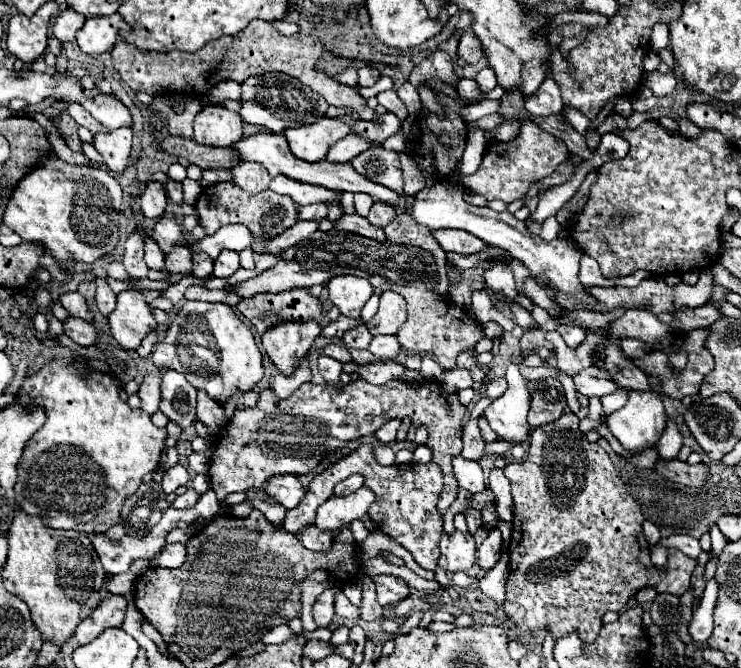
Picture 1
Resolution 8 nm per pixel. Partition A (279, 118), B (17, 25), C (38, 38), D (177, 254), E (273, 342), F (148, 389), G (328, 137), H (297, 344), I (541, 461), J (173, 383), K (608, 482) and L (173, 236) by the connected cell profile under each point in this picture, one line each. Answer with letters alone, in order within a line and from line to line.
A
B C
D
E H
F
G
I K
J
L

